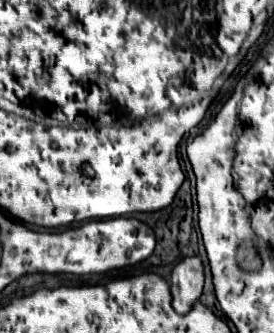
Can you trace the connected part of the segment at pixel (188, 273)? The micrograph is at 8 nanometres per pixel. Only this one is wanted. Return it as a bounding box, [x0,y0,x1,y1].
[172,257,204,315]

